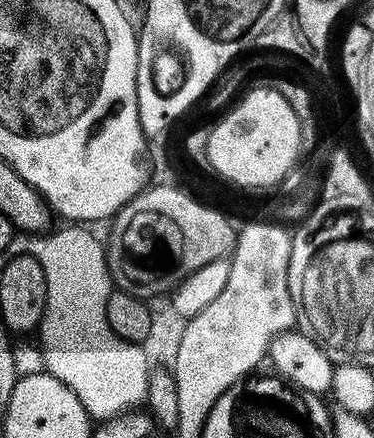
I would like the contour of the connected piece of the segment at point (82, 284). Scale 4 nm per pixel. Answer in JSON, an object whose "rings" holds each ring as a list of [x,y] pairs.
{"rings":[[[67,227],[48,231],[30,238],[26,252],[41,263],[45,271],[47,302],[43,305],[43,315],[37,326],[39,340],[37,345],[42,350],[46,372],[51,373],[61,383],[65,383],[81,399],[81,407],[92,419],[109,418],[134,410],[142,406],[147,399],[147,380],[149,364],[143,354],[142,344],[123,341],[109,327],[105,307],[109,295],[113,292],[110,272],[107,269],[107,254],[102,240],[99,241],[87,227]]]}

